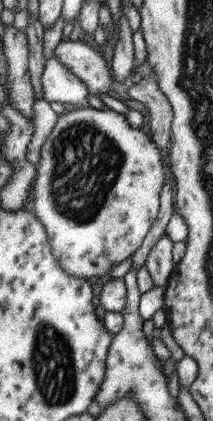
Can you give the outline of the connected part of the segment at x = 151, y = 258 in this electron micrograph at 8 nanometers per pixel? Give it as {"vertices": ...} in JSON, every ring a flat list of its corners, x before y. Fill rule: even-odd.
{"vertices":[[164,233,147,254,144,269,149,272,154,287,164,288,172,275,174,269,171,261,172,245,173,243]]}

